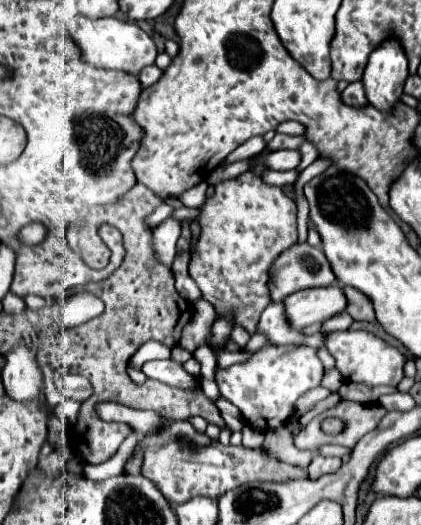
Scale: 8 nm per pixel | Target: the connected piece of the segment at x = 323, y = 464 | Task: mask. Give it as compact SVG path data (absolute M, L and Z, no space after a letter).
M314 456L310 466L308 466L308 478L310 480L316 480L324 474L330 474L330 472L336 472L340 468L340 458L328 458L328 456Z

